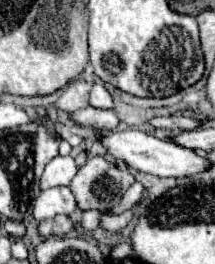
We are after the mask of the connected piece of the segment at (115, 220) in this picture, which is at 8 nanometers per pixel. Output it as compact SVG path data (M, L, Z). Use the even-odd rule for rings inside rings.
M138 204L132 206L130 210L120 212L120 214L114 214L114 212L102 212L102 216L100 216L100 226L102 226L106 232L116 234L116 232L120 232L122 228L126 228L126 224L134 218L136 208L138 208Z

